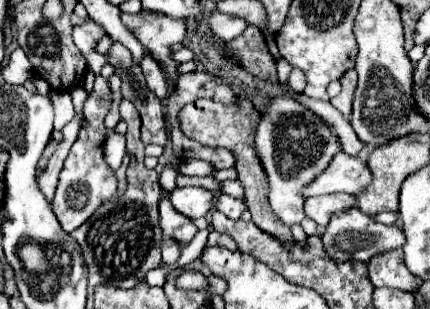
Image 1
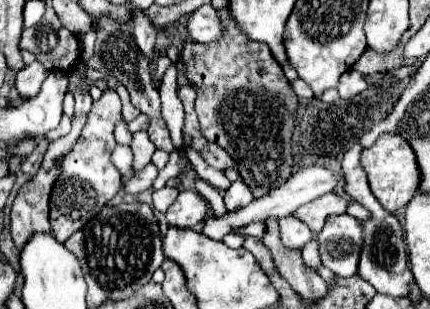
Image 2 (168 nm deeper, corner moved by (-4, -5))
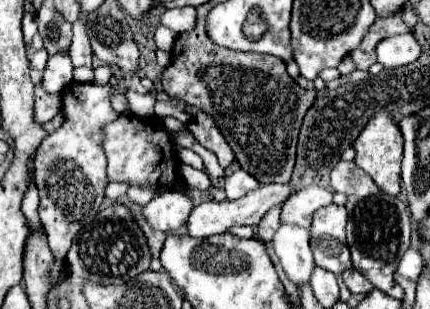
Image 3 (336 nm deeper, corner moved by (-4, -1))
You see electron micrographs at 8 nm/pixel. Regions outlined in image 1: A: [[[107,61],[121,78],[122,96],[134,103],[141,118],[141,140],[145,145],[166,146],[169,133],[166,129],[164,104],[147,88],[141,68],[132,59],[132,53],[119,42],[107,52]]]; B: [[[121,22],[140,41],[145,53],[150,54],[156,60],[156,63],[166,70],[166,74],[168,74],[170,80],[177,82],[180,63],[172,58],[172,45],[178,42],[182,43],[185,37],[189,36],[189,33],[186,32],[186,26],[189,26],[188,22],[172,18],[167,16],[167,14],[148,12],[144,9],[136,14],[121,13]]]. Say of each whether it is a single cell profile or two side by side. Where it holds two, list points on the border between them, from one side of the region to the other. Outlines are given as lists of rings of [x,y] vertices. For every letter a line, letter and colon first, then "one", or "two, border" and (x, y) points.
A: one
B: one

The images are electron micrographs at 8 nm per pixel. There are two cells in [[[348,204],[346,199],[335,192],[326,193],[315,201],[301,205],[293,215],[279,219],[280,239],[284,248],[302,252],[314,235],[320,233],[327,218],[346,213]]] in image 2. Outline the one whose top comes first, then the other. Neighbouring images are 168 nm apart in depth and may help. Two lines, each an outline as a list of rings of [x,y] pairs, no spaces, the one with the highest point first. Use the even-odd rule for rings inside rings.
[[[335,192],[326,193],[315,201],[310,201],[296,209],[294,215],[297,220],[308,225],[312,234],[320,233],[324,222],[331,215],[344,214],[349,206],[346,199],[339,197]]]
[[[287,215],[278,220],[280,239],[284,248],[291,251],[302,252],[308,242],[314,238],[314,234],[303,221],[297,220],[293,215]]]

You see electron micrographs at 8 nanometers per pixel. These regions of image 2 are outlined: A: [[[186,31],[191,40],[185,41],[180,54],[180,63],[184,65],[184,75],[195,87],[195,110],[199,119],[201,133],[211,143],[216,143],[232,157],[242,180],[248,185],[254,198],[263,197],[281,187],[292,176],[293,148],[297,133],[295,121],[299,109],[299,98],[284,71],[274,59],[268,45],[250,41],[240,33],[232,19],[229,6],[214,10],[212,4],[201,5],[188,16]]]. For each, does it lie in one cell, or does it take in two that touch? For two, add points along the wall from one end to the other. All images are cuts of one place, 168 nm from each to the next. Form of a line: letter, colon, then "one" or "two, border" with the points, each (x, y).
A: two, border (216, 10), (215, 13), (220, 21), (222, 30), (219, 38), (209, 42), (190, 40)

